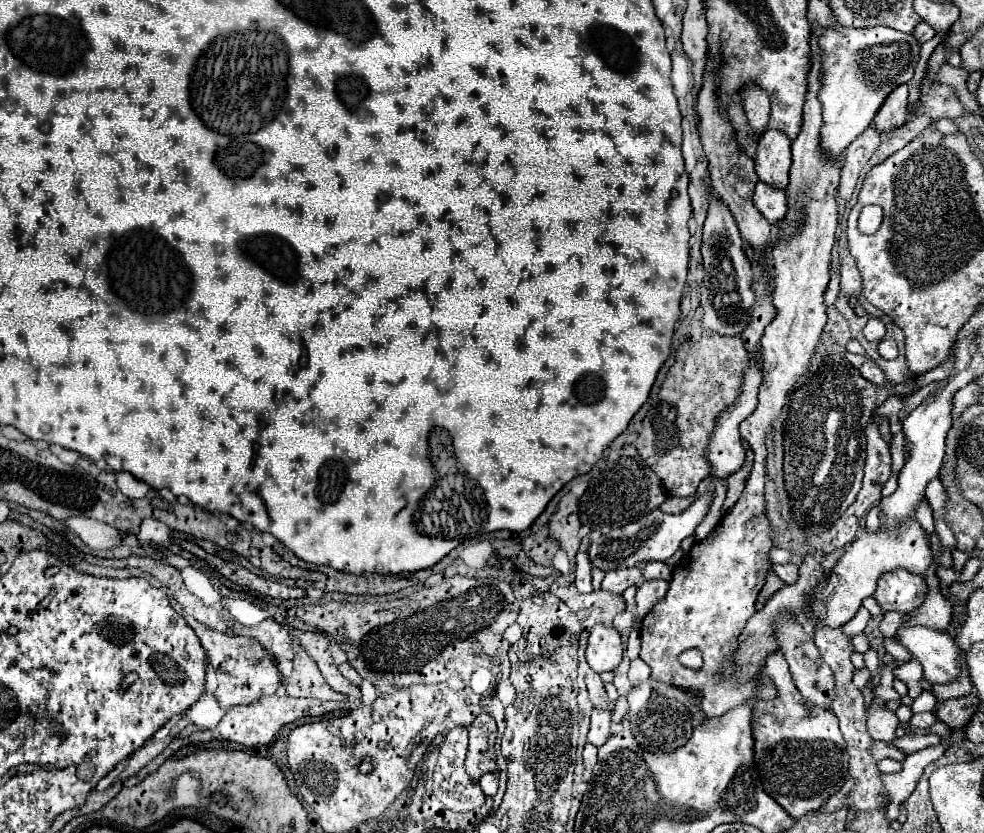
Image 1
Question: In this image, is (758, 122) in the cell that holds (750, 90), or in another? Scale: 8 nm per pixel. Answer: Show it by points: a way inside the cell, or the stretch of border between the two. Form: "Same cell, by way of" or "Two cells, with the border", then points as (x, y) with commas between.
Same cell, by way of (754, 106)

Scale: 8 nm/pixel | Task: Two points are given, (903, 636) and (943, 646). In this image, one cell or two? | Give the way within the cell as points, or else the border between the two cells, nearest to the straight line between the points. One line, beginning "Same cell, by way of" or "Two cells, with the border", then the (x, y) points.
Same cell, by way of (923, 641)

